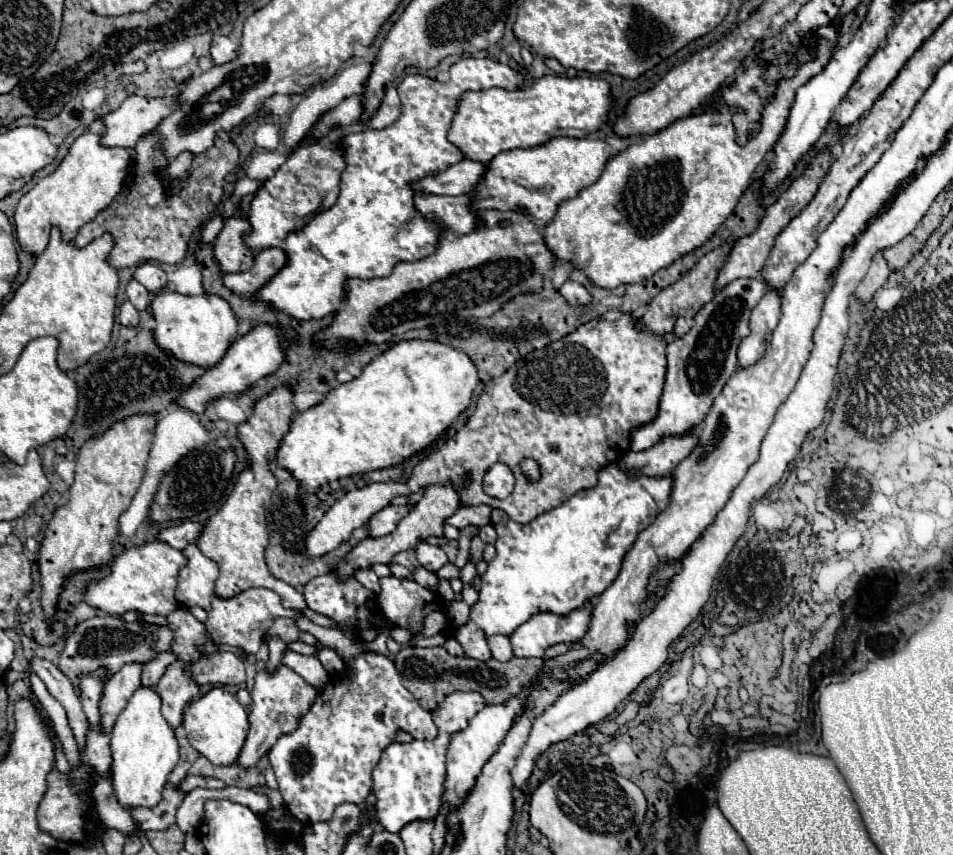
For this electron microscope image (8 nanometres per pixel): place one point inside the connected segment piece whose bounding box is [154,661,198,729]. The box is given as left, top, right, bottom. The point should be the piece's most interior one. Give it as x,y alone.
176,690

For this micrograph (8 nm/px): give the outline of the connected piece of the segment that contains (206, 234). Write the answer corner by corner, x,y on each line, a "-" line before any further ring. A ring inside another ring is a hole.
220,215
212,217
212,219
210,219
210,221
202,227
202,233
200,233
200,243
212,243
212,241
216,239
216,235
220,233
222,225
224,225
224,221
222,221
222,217
220,217

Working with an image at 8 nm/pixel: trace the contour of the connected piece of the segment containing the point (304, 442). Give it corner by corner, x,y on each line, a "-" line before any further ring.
426,339
394,343
388,351
372,359
360,377
338,385
322,403
306,409
292,421
290,431
282,437
278,447
278,465
286,467
308,491
316,491
320,485
340,477
398,465
436,441
444,429
470,407
476,383
478,369
472,359
464,355
464,351
448,347
448,343
432,343

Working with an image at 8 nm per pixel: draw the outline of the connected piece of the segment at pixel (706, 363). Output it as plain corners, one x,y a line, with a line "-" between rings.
736,279
716,291
714,299
696,313
692,329
666,345
666,381
660,397
658,414
652,423
636,427
630,435
630,449
644,451
668,433
684,433
700,425
712,407
716,395
738,369
738,345
748,335
748,319
756,303
768,291
764,279

